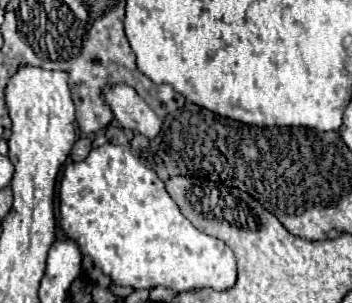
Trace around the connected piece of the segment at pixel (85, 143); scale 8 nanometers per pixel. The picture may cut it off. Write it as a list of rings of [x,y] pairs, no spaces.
[[[78,138],[76,140],[76,144],[74,144],[74,148],[72,148],[72,160],[74,162],[80,162],[80,160],[84,160],[86,156],[88,156],[88,152],[92,150],[92,140],[88,140],[88,138]]]

